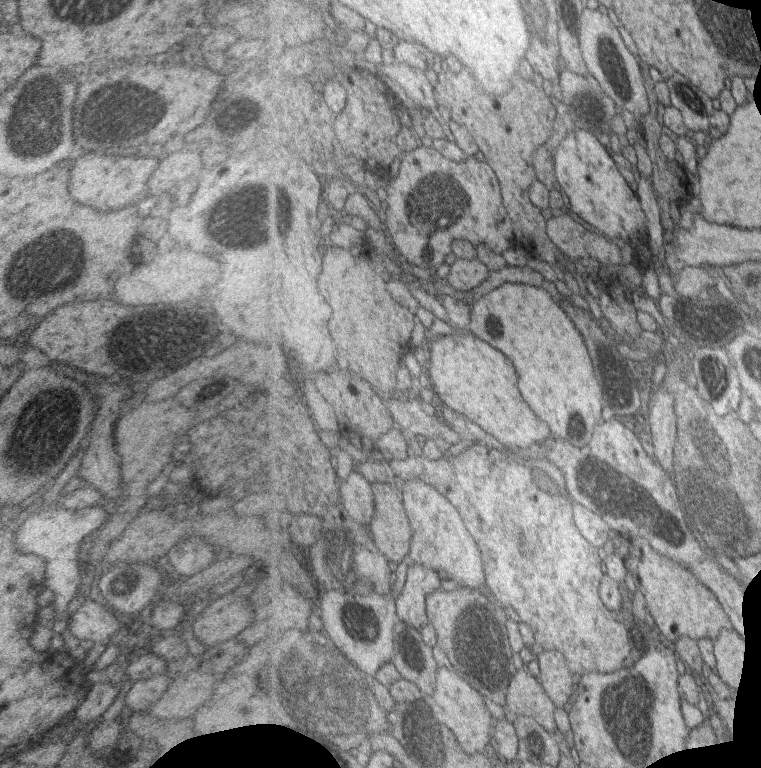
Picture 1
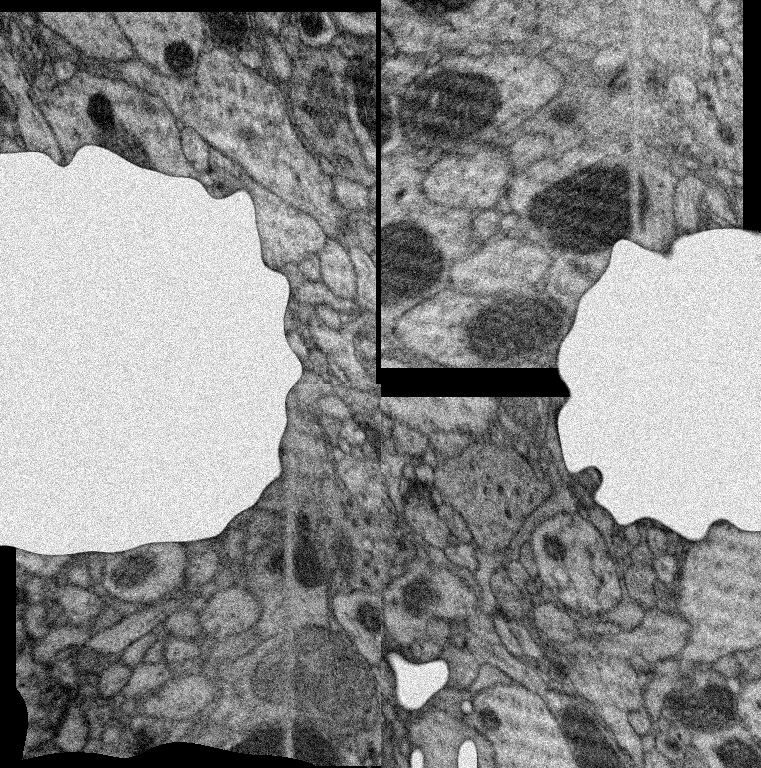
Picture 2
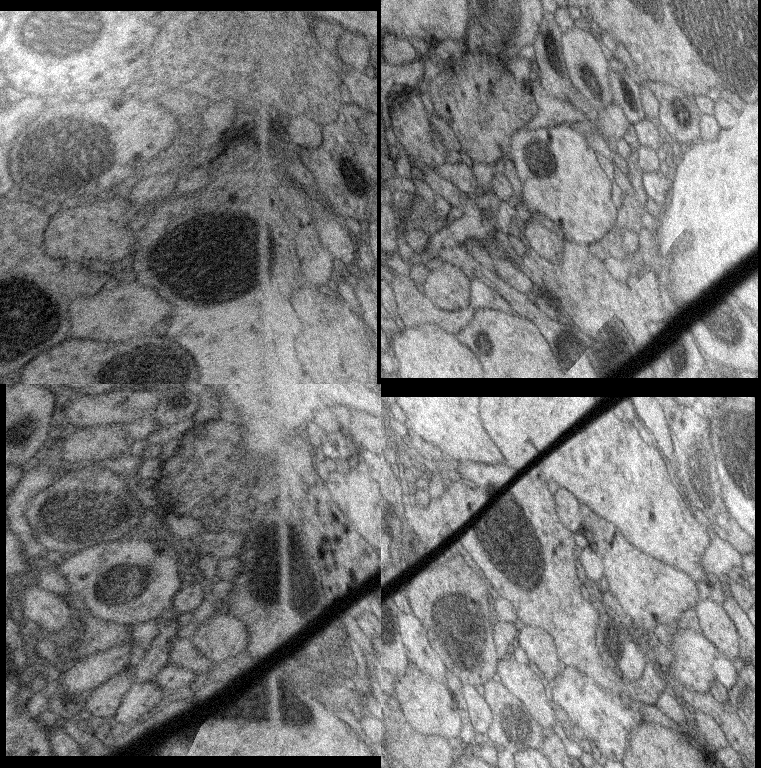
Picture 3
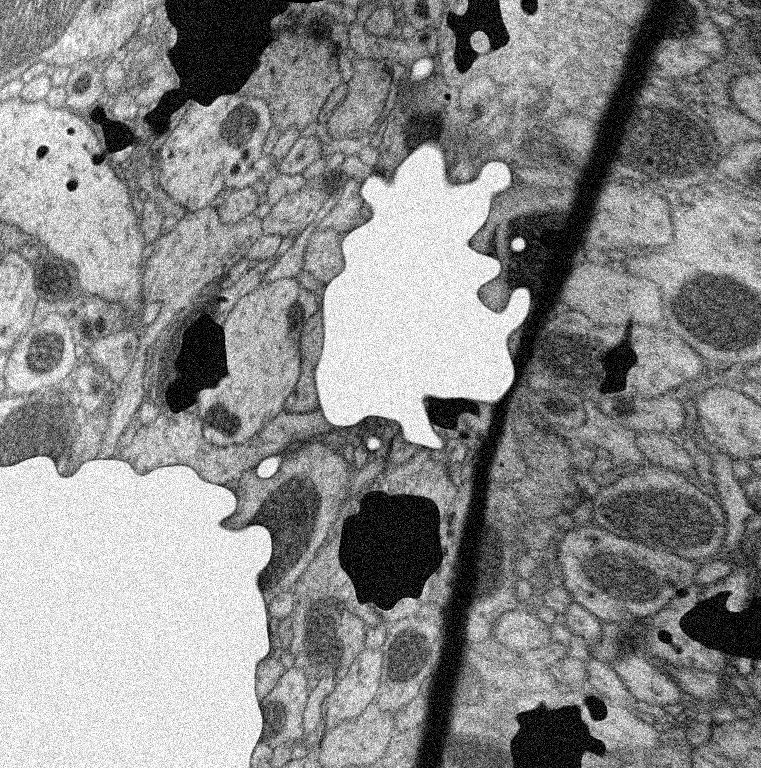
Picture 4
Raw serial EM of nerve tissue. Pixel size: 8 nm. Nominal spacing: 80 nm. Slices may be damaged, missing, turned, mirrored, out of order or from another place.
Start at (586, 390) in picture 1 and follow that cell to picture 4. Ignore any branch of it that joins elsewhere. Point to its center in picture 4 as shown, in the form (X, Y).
(253, 361)

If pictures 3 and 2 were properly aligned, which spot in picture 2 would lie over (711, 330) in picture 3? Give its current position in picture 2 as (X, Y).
(722, 767)

